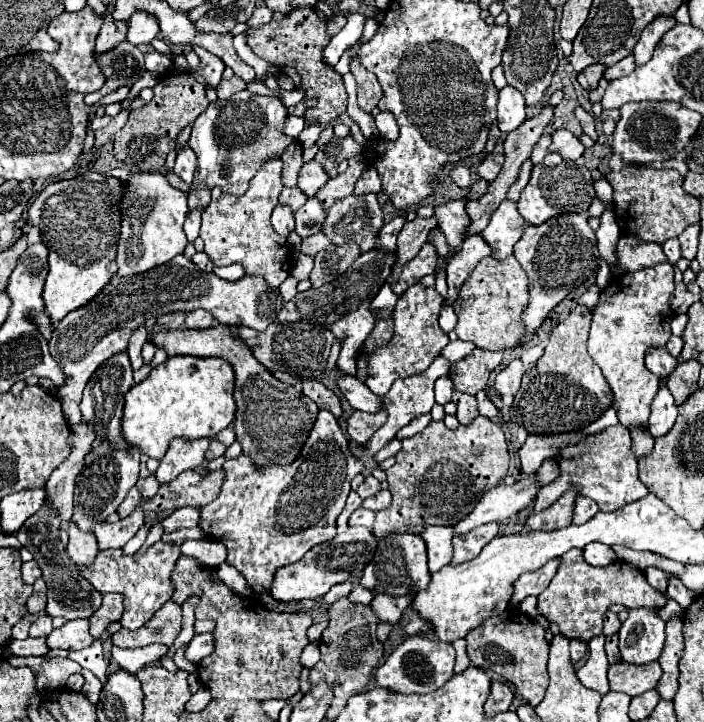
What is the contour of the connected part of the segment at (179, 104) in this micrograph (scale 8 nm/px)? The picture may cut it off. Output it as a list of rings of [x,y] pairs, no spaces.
[[[189,73],[165,75],[159,79],[153,91],[153,99],[145,103],[141,109],[131,111],[125,127],[119,129],[113,139],[115,157],[131,165],[135,171],[159,171],[165,165],[169,143],[177,139],[183,127],[191,125],[209,105],[209,99],[205,97],[205,85]]]

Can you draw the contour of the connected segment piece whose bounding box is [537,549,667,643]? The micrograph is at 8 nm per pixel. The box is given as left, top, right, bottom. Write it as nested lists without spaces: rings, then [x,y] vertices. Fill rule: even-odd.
[[[571,549],[561,557],[555,577],[551,579],[549,587],[537,597],[537,601],[543,617],[549,623],[555,623],[563,637],[589,643],[593,637],[603,633],[603,615],[611,605],[623,603],[627,609],[649,605],[661,609],[667,601],[667,595],[651,589],[651,585],[645,581],[643,571],[629,563],[615,561],[607,567],[593,567],[585,561],[581,549]]]

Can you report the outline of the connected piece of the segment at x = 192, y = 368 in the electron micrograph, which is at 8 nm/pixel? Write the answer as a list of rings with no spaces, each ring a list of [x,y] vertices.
[[[183,355],[169,357],[165,363],[157,365],[147,379],[133,385],[125,393],[121,435],[143,455],[157,461],[165,455],[175,437],[215,437],[221,429],[233,423],[233,385],[233,369],[223,359],[199,359]]]

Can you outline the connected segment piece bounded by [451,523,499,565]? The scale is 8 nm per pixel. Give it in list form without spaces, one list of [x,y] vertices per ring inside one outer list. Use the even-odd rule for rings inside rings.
[[[485,523],[481,527],[475,527],[467,535],[453,537],[453,559],[451,565],[459,565],[465,561],[471,561],[481,553],[481,549],[497,535],[499,525],[497,523]]]

